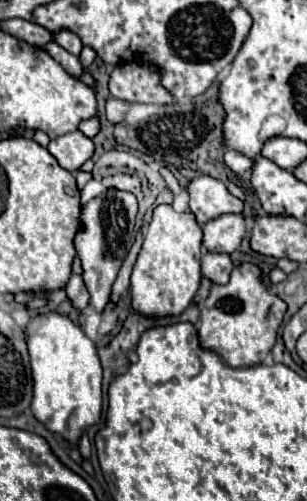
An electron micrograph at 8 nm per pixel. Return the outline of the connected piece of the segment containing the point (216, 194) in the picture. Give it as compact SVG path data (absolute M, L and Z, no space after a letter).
M197 176L187 186L189 210L195 214L199 224L205 224L221 214L241 214L243 202L235 198L223 182L211 176Z

